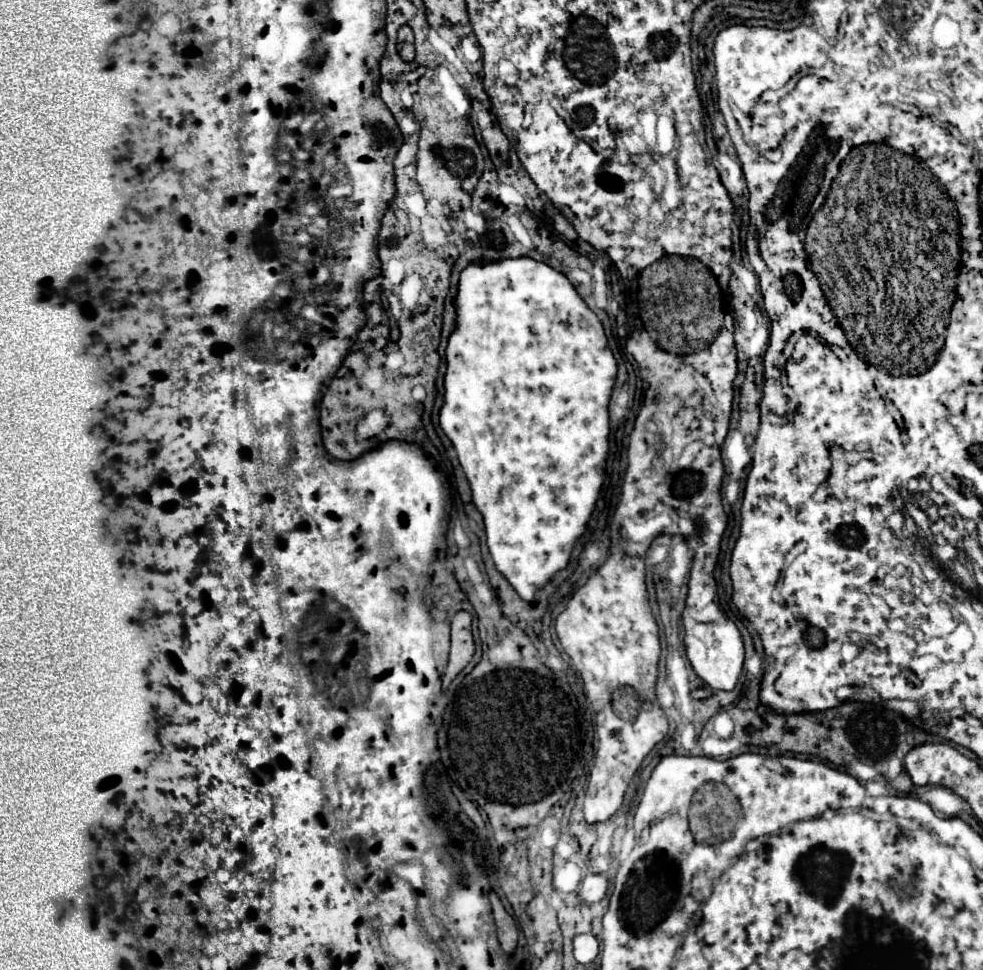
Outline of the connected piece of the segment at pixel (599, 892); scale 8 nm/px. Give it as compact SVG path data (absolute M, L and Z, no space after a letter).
M589 873L581 883L581 897L587 903L599 903L607 895L607 889L609 889L609 883L603 875Z

